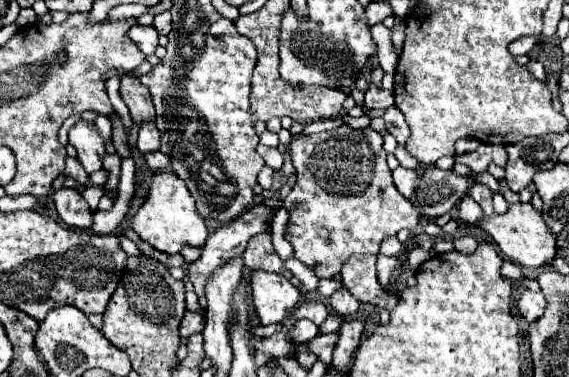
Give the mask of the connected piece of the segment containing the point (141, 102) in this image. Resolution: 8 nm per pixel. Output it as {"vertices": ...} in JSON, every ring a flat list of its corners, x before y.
{"vertices":[[121,77,121,99,125,101,131,119,135,123,145,123,145,121,153,121,155,117,155,109,151,103,151,95,149,89,145,85,141,85,141,81,137,77]]}

